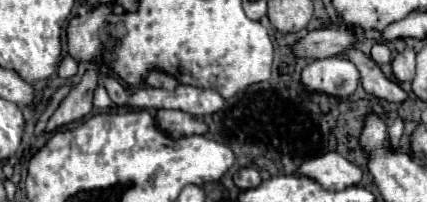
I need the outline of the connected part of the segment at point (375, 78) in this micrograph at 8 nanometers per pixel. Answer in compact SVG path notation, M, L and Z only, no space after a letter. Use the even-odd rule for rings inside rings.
M351 50L351 54L343 54L345 58L351 58L351 62L355 62L355 66L359 66L359 72L361 72L361 82L363 82L363 88L377 96L377 98L383 98L387 102L405 102L409 98L409 94L393 80L389 80L381 68L377 66L375 60L371 60L369 56L365 56L363 52L359 50Z

